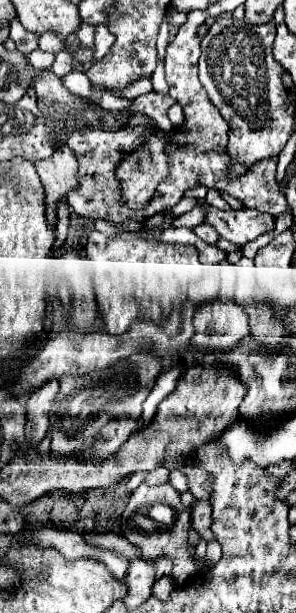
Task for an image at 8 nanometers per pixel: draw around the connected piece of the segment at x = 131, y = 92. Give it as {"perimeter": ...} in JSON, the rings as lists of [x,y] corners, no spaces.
{"perimeter":[[[142,77],[134,83],[130,83],[126,89],[122,91],[110,91],[114,97],[124,97],[124,99],[136,99],[144,93],[150,93],[152,91],[152,77]]]}

